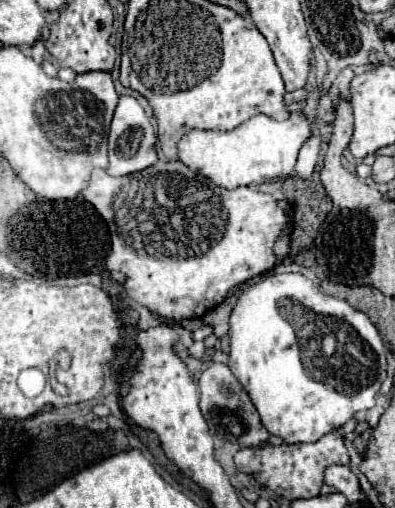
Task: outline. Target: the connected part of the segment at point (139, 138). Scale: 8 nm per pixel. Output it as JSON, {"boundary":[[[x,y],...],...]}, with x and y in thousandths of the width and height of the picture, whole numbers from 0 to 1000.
{"boundary":[[[306,189],[286,224],[281,256],[276,256],[276,331],[281,346],[322,346],[352,335],[367,335],[397,319],[397,264],[362,217],[362,209],[337,189]]]}

